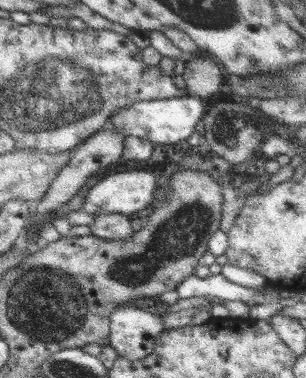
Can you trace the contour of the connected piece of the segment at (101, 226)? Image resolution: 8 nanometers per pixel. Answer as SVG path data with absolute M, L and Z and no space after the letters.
M97 211L89 229L93 237L105 241L127 241L134 234L127 217Z

